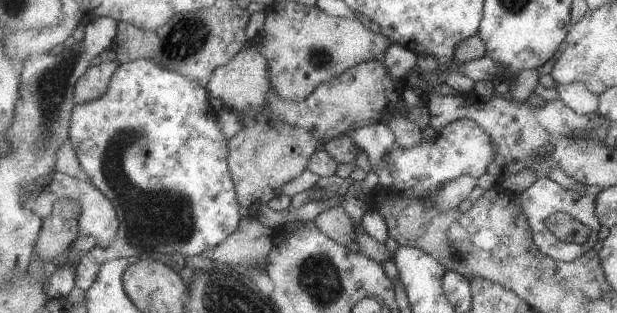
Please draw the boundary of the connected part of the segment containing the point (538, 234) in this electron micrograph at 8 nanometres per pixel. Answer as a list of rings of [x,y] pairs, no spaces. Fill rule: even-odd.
[[[545,177],[539,179],[533,186],[530,186],[515,197],[517,203],[522,207],[525,214],[528,215],[530,223],[532,224],[533,236],[537,243],[546,255],[555,258],[560,262],[578,262],[583,256],[590,254],[600,246],[599,232],[601,232],[601,221],[597,212],[595,212],[595,202],[597,202],[596,195],[594,194],[581,194],[581,192],[573,192],[561,186],[558,182]],[[563,212],[571,214],[581,220],[583,224],[587,224],[592,228],[592,234],[589,240],[581,243],[573,243],[569,241],[562,241],[551,229],[549,218],[552,214]]]

